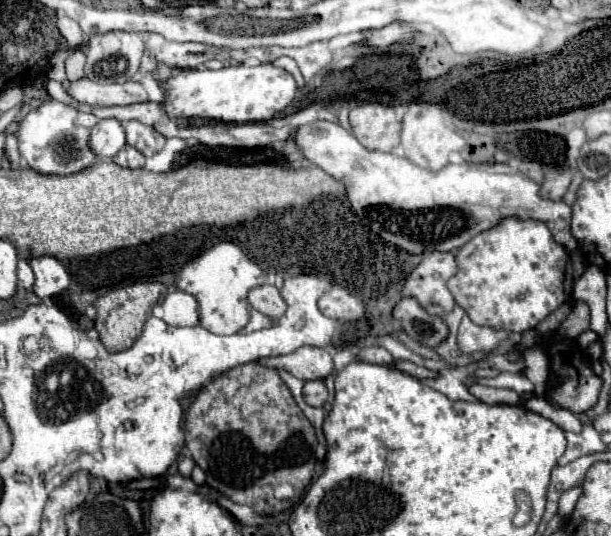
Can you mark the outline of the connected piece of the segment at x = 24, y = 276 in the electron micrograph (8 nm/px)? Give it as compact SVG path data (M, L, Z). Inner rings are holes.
M19 258L19 264L17 264L17 282L19 282L19 288L23 288L23 290L31 290L31 286L33 286L33 270L29 268L29 264L27 264L27 260L23 260L23 258Z

